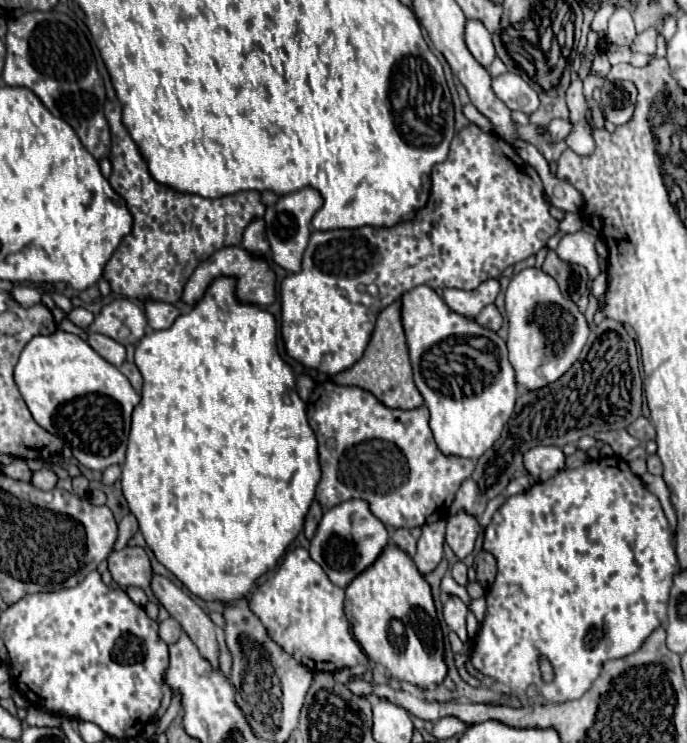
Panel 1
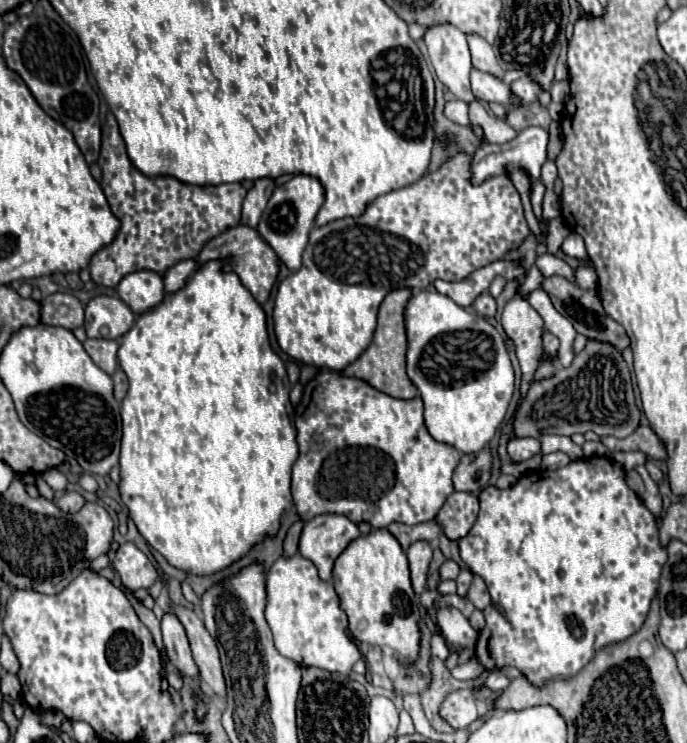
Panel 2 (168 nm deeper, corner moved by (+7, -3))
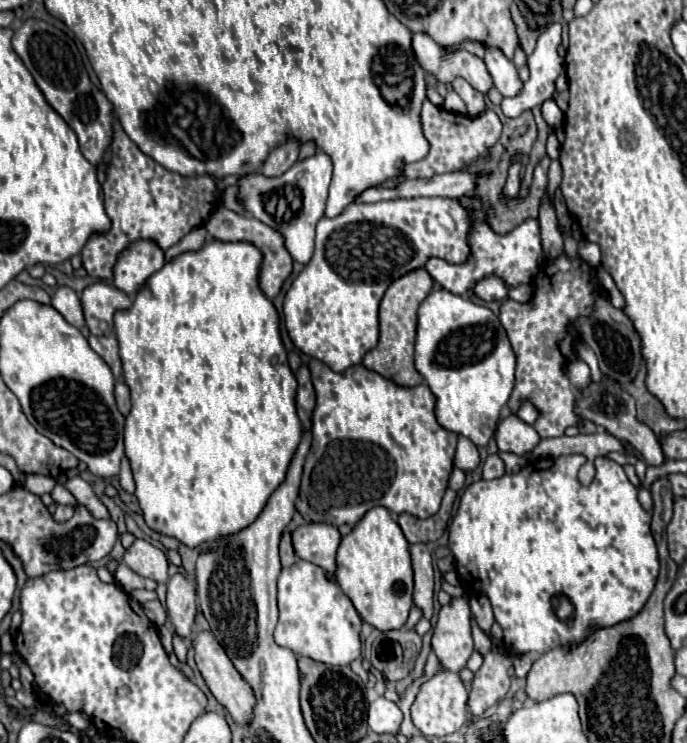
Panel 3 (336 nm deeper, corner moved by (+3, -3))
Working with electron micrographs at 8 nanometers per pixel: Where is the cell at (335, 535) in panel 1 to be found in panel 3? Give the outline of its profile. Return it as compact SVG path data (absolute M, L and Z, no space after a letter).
M304 524L292 532L296 556L308 560L322 570L336 572L336 550L340 546L340 532L330 524Z

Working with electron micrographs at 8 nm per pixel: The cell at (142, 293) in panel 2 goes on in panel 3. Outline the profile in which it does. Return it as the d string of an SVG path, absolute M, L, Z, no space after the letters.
M148 240L134 242L128 250L118 256L114 266L114 286L134 296L140 288L144 288L144 280L158 272L164 266L164 252Z

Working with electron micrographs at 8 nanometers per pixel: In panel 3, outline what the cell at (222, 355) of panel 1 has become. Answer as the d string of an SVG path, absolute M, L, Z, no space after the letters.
M210 240L200 252L186 252L164 264L162 270L148 278L144 288L136 294L132 306L128 310L116 312L114 316L114 328L120 342L120 358L124 366L124 382L128 384L131 396L130 414L125 418L124 448L136 482L136 498L148 528L162 536L172 536L188 548L210 544L248 528L248 524L252 524L264 510L264 504L276 490L276 484L284 482L288 460L292 460L292 452L296 452L296 444L300 444L302 428L300 418L296 416L296 378L288 366L286 350L280 340L278 312L258 288L260 262L260 250L248 242Z

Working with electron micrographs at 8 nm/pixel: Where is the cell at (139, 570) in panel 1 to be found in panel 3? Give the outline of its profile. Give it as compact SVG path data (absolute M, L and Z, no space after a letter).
M134 540L124 554L124 562L132 572L144 578L152 578L156 582L168 580L168 562L164 552L146 540Z

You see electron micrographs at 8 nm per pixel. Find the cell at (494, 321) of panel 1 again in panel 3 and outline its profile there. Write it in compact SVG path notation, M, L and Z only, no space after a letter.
M490 276L490 278L480 280L480 282L474 286L474 294L476 294L480 300L484 300L484 302L494 302L494 300L502 302L502 300L508 298L508 288L506 288L506 284L504 284L500 278Z

